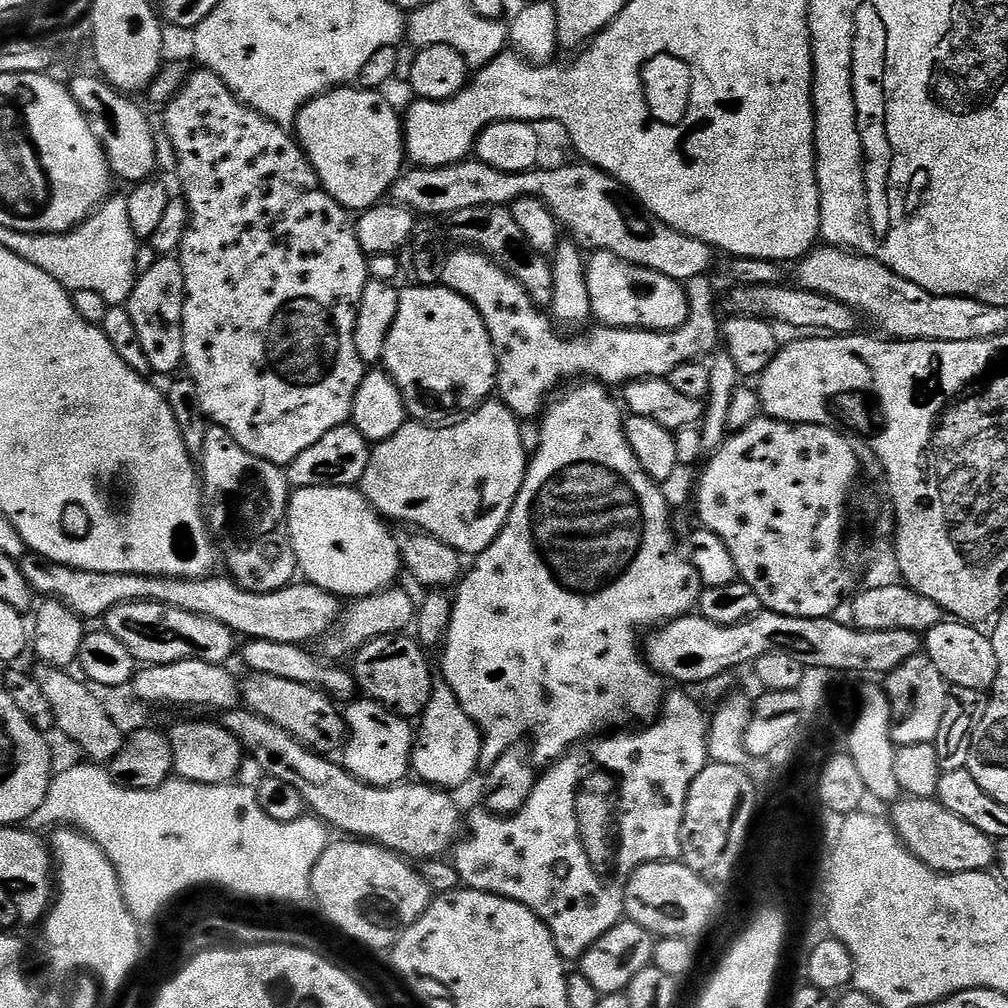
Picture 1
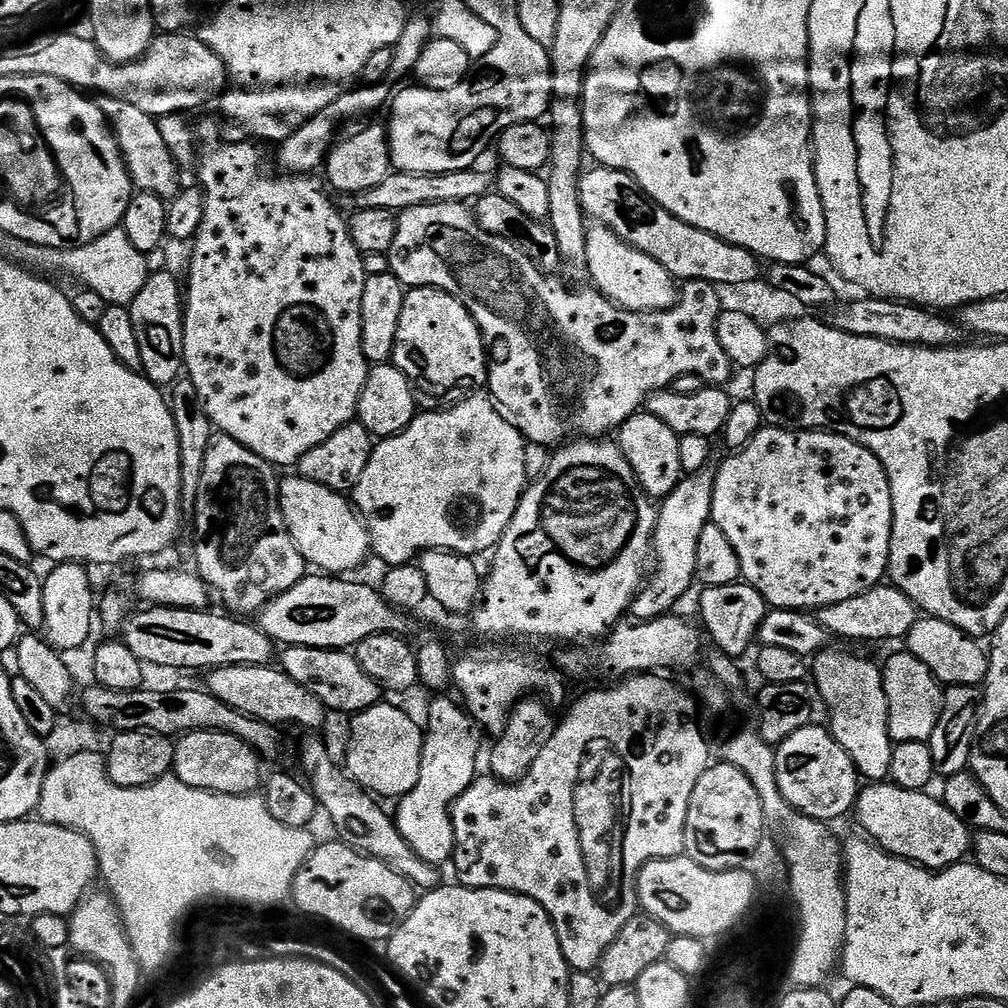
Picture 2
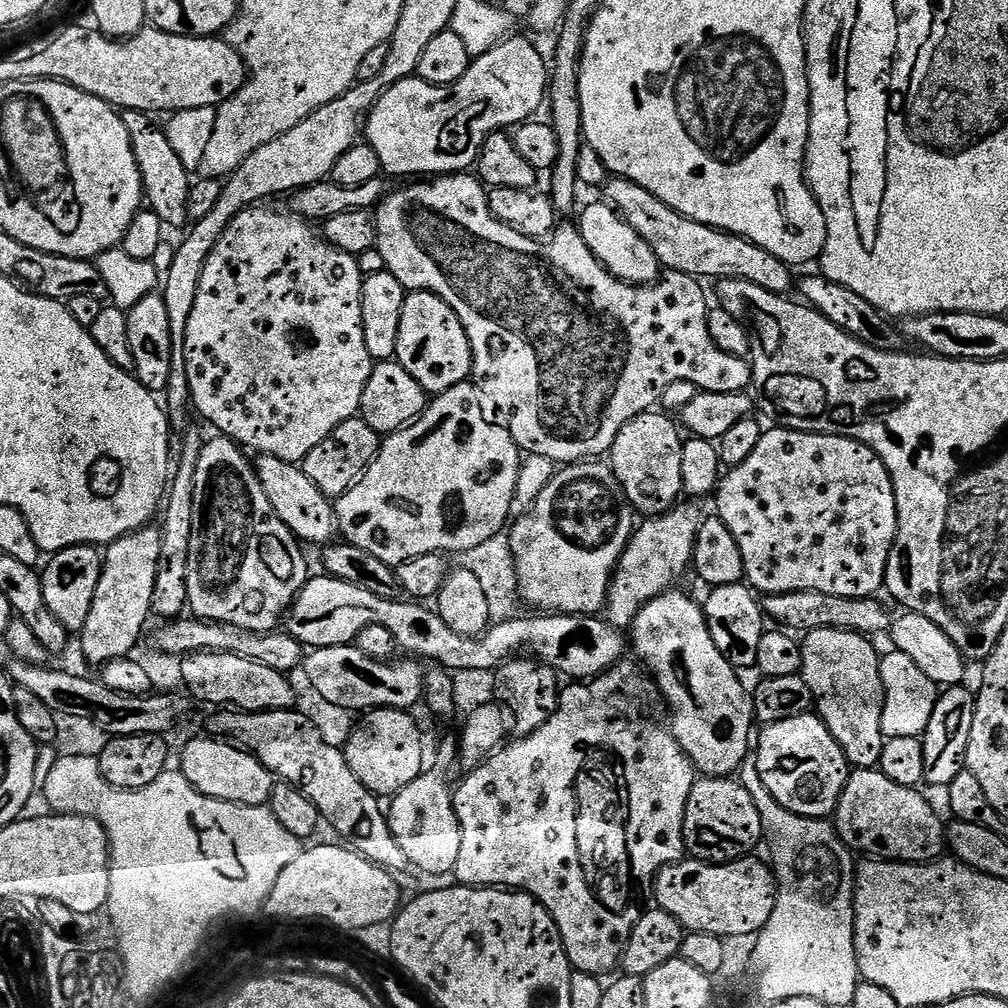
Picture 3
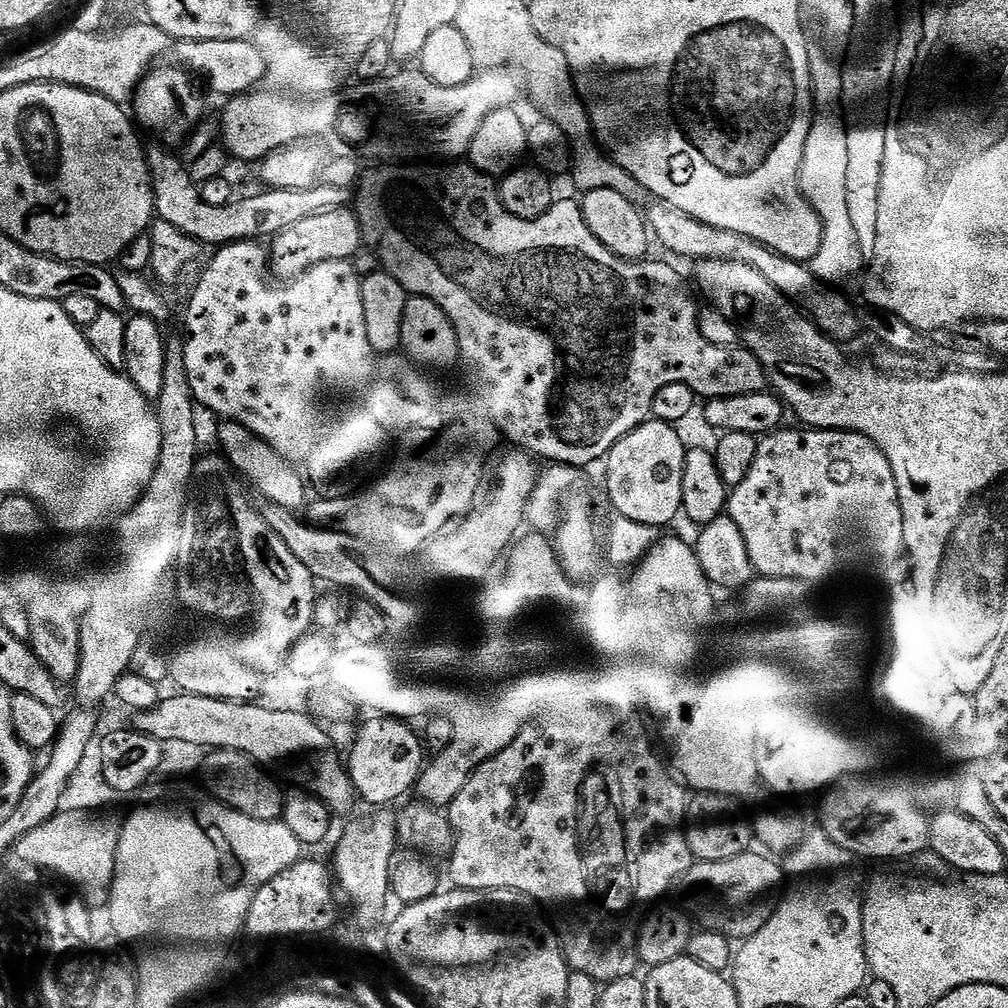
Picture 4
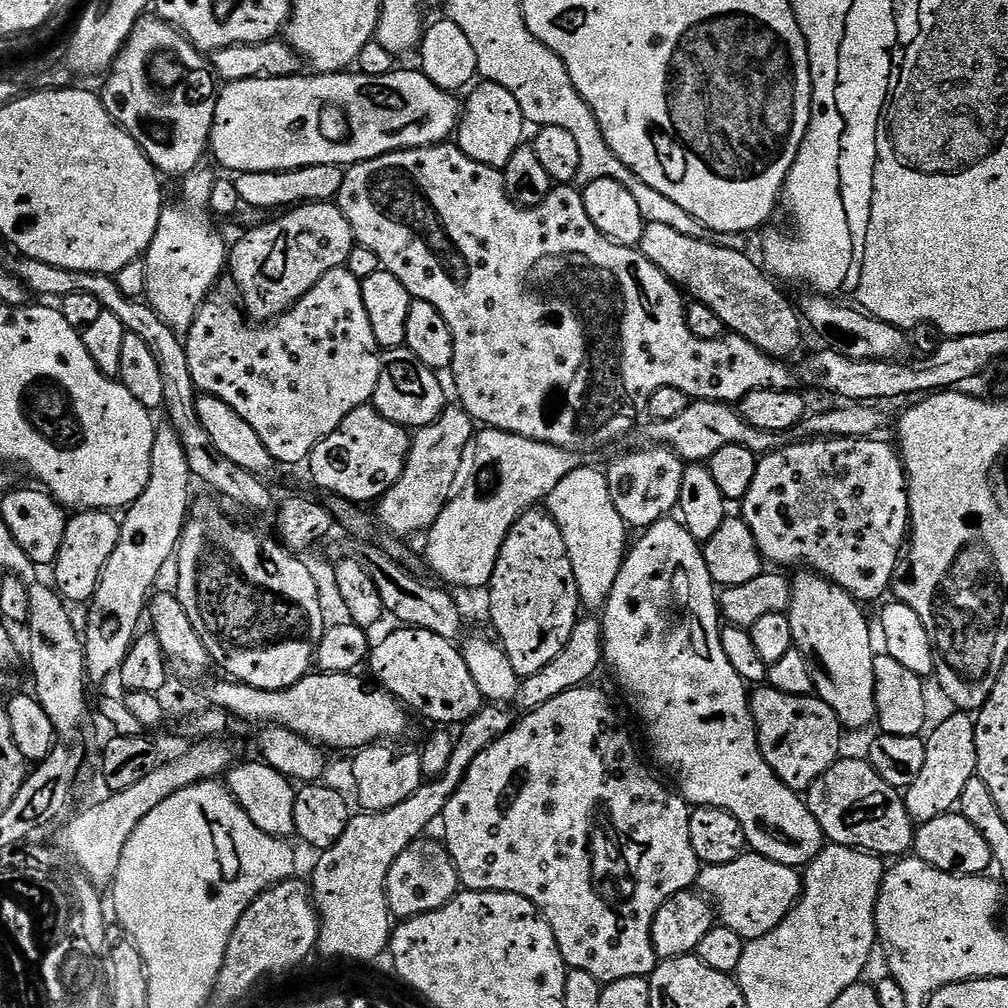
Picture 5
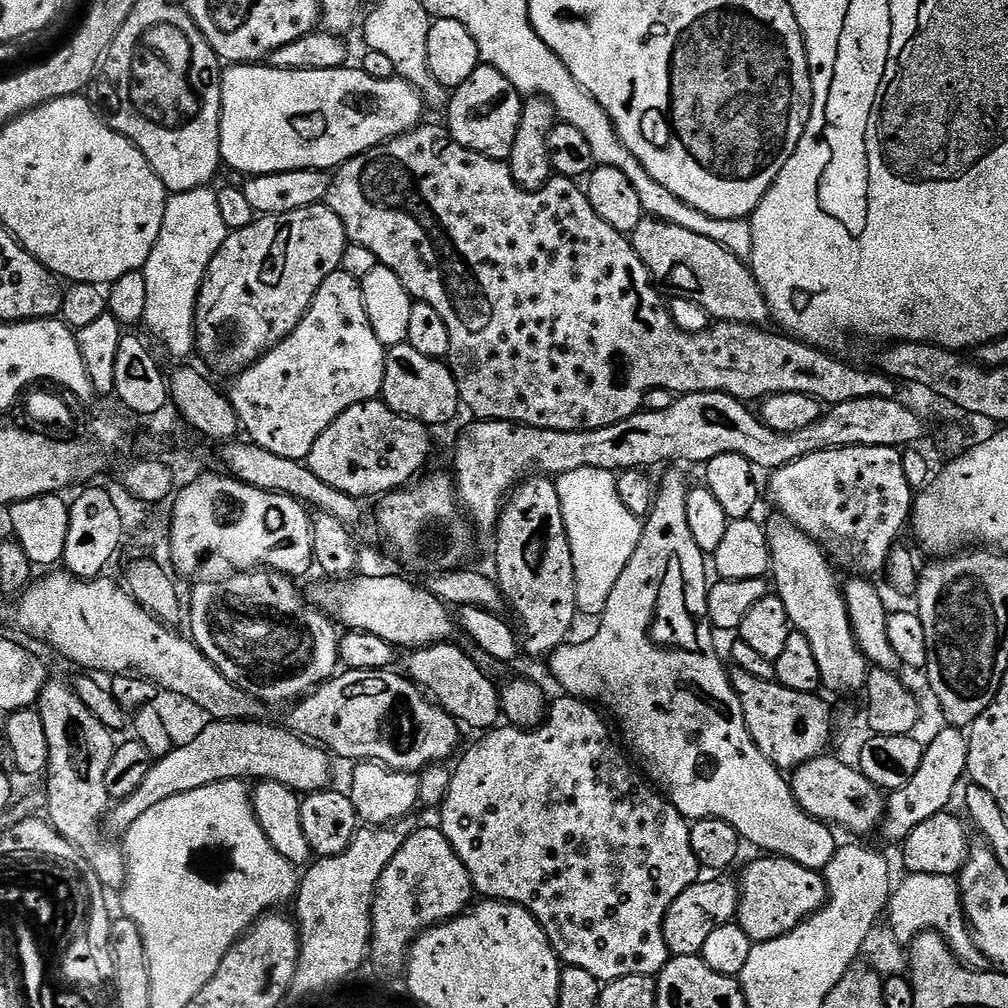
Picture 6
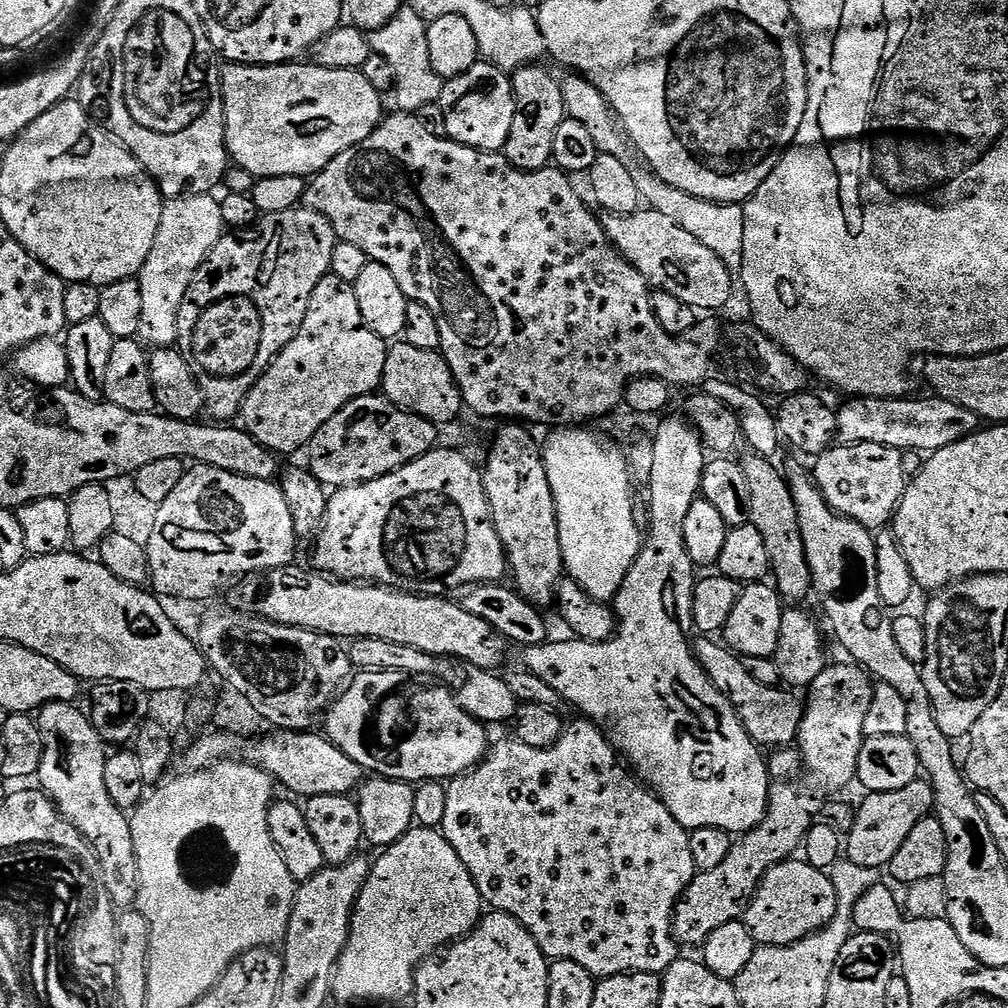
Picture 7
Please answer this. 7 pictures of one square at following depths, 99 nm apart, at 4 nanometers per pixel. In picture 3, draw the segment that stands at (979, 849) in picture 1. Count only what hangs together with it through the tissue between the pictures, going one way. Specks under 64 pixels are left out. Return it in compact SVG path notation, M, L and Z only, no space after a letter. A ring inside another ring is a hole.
M858 768L849 775L846 786L834 813L834 827L841 840L853 853L865 852L868 858L879 858L905 864L926 864L935 862L946 852L946 824L928 805L928 800L914 788L898 786L876 768Z

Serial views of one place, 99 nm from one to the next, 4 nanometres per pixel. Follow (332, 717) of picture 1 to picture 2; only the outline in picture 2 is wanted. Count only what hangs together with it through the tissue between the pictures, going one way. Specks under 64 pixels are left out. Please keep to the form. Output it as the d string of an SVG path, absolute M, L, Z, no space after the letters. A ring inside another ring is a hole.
M235 664L211 669L207 676L206 691L214 698L226 702L226 706L234 706L234 710L242 714L253 716L273 726L297 724L300 728L320 728L324 724L324 703L314 698L314 694L310 694L302 686L298 686L298 682L294 682L294 678L287 676L279 667Z

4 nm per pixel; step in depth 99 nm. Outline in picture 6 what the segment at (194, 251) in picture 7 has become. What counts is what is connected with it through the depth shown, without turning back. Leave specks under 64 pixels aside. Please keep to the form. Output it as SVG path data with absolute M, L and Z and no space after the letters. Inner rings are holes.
M211 187L169 195L158 242L154 242L154 250L150 250L150 258L142 269L146 278L146 314L142 324L176 362L187 361L184 359L196 352L198 294L210 262L222 242L226 242L229 231Z

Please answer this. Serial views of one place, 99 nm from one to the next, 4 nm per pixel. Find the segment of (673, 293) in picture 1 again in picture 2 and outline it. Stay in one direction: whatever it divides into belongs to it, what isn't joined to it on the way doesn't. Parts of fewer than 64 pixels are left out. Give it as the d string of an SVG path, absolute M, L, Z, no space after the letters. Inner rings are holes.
M593 223L589 227L586 234L586 262L587 279L597 292L619 308L631 312L659 312L676 302L678 284L668 273L666 266L658 266L658 262L654 262L650 254L642 254L642 250L622 242L622 238L618 238L618 234L614 234L606 226Z

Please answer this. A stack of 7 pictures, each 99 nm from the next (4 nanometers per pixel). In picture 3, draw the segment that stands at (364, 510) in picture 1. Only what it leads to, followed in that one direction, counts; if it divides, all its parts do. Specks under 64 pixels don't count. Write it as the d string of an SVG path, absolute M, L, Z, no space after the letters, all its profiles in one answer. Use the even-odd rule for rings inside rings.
M263 454L255 457L254 467L262 482L262 490L266 490L266 498L270 498L270 506L274 506L278 518L282 518L284 525L290 529L297 540L305 545L324 546L337 535L333 501L324 496L322 490L318 490L314 482L310 482L310 478L306 478L303 467L286 462L282 458Z

